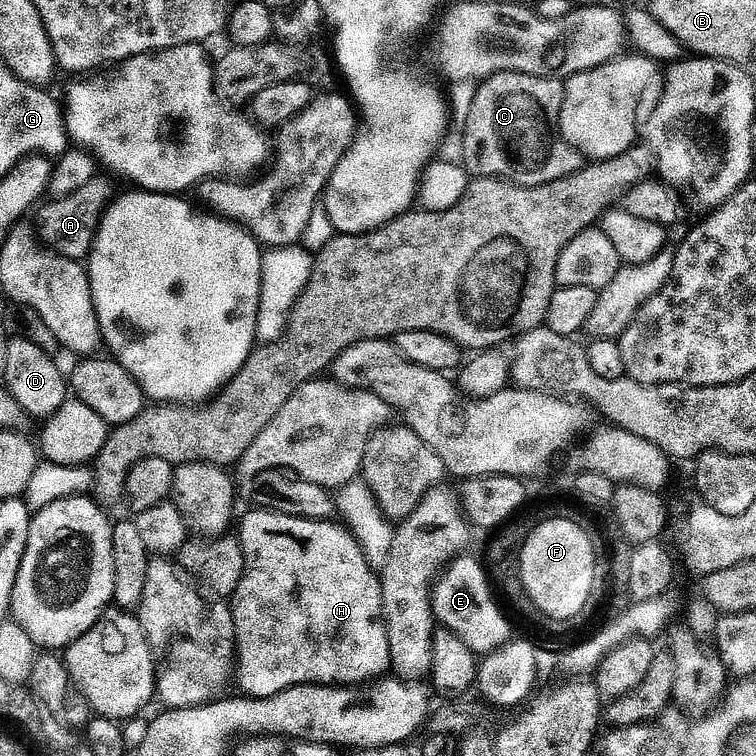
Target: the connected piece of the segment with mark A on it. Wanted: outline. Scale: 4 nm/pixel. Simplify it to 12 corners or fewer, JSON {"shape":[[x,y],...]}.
{"shape":[[103,178],[49,199],[39,243],[87,261],[113,199]]}

